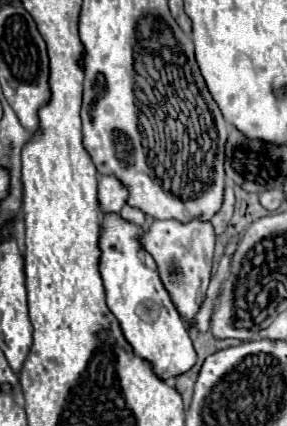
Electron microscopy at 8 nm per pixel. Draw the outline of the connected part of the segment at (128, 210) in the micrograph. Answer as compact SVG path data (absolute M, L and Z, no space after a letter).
M125 205L123 209L121 209L121 213L119 213L125 221L129 221L129 223L137 223L137 227L143 227L143 221L145 221L145 215L141 213L141 211L137 211L137 209L133 209L133 207L129 207L129 205Z

